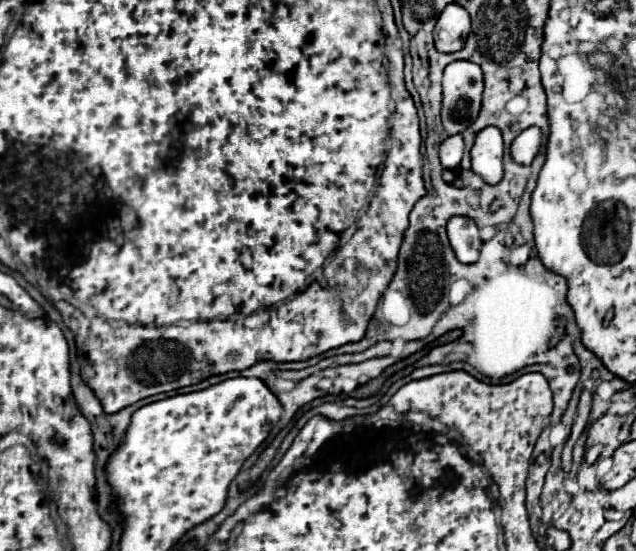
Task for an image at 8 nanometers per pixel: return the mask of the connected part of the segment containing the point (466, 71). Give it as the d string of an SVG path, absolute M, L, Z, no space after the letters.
M467 60L451 62L443 72L443 128L447 136L463 134L479 116L483 72Z

